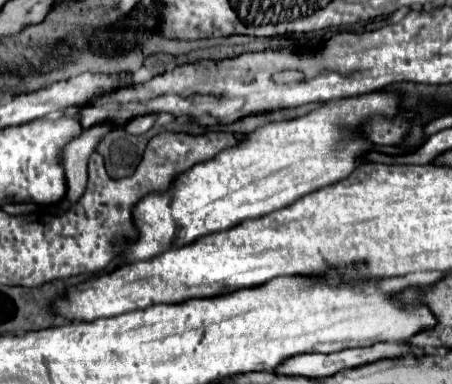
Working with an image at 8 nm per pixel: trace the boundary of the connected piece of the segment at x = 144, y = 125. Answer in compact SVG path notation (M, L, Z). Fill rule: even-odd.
M144 113L144 115L138 115L138 117L132 117L128 123L124 123L120 129L124 129L126 133L132 133L132 135L142 135L146 133L154 123L156 123L156 117L154 113Z

